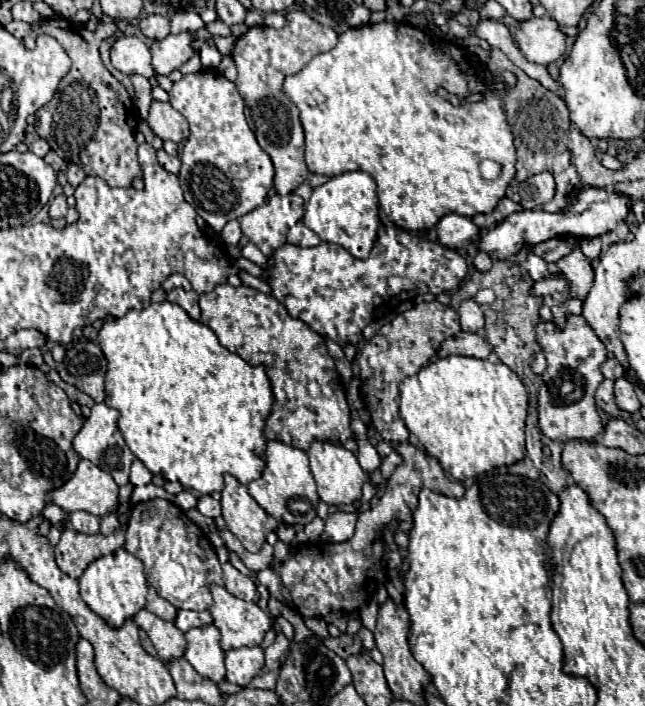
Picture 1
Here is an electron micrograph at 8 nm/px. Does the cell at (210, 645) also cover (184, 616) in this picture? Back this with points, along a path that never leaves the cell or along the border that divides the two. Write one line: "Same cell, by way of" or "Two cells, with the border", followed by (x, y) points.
Two cells, with the border (185, 633), (188, 632), (190, 628), (205, 625), (213, 625)

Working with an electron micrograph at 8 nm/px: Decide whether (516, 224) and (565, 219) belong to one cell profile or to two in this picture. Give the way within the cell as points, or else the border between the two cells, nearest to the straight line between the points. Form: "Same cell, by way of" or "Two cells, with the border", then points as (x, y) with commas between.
Same cell, by way of (541, 216)

